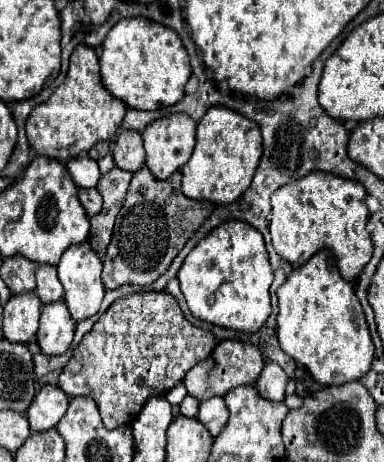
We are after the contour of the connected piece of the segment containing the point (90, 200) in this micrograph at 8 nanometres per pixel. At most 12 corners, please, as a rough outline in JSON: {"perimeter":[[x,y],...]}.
{"perimeter":[[82,189],[78,197],[88,217],[102,211],[102,195]]}

